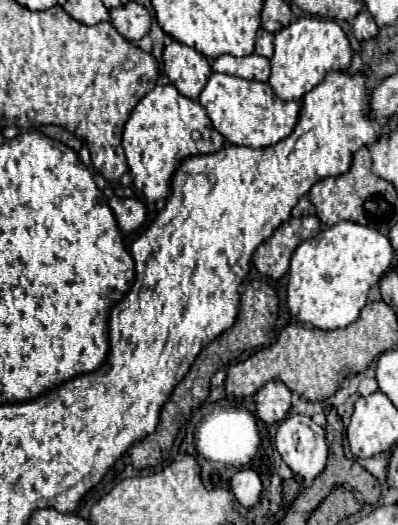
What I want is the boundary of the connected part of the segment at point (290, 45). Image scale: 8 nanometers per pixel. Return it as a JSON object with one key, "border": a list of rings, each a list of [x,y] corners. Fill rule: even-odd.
{"border":[[[305,16],[293,20],[287,28],[275,34],[275,54],[271,58],[269,84],[281,100],[299,102],[307,92],[319,86],[331,70],[347,70],[351,58],[353,50],[337,22]]]}

